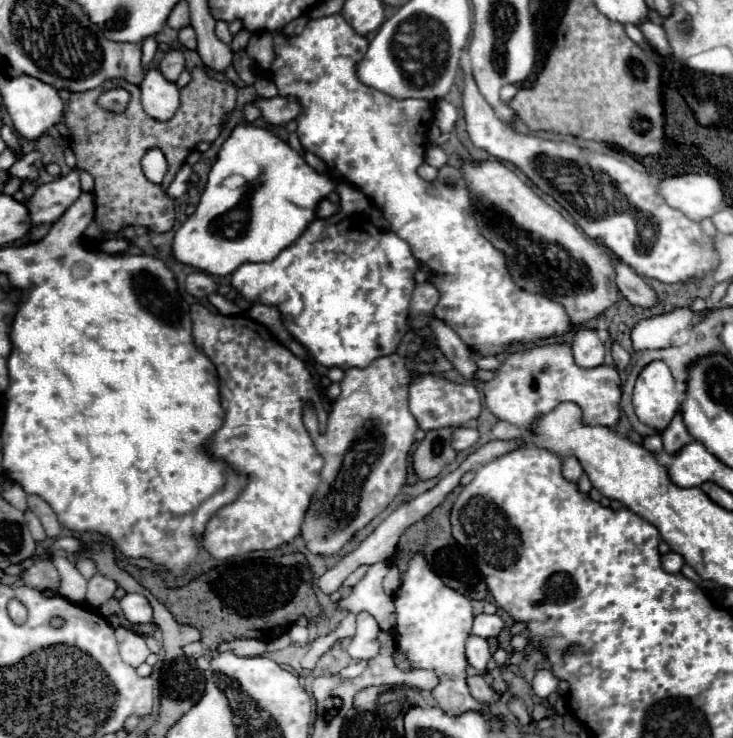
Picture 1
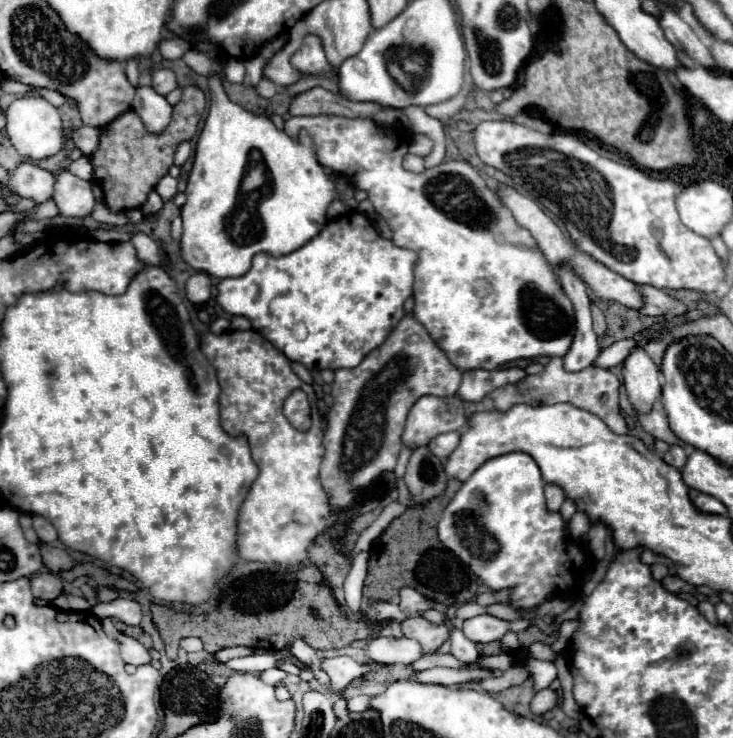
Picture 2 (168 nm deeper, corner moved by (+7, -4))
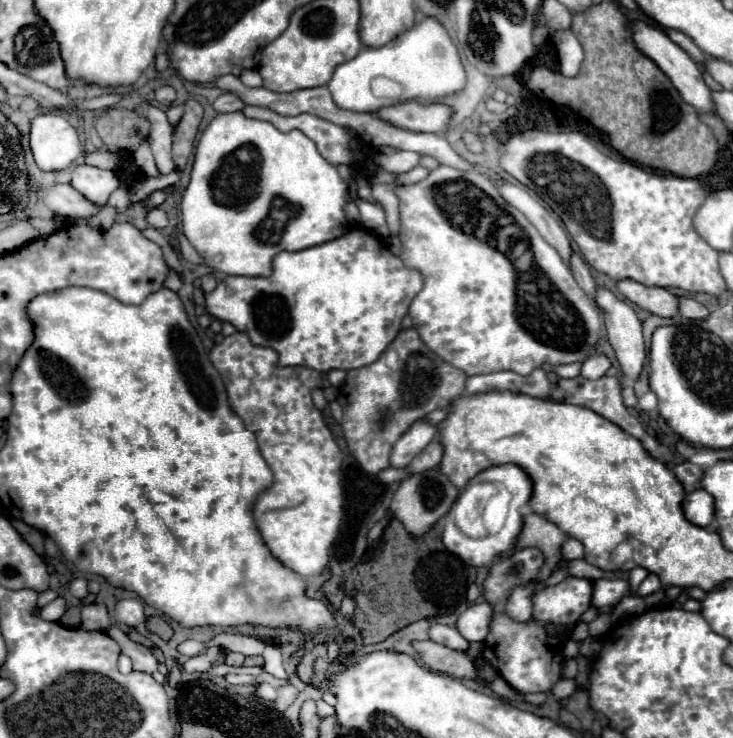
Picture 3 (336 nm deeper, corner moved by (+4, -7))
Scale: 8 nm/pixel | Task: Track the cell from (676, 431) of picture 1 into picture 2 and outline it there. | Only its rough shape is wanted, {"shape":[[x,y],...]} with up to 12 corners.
{"shape":[[671,446],[663,460],[669,466],[681,470],[685,464],[685,450],[681,446]]}

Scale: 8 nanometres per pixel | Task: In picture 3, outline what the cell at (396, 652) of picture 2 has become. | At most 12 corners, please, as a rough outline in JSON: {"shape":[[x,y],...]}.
{"shape":[[434,641],[414,643],[428,669],[476,681],[466,653]]}

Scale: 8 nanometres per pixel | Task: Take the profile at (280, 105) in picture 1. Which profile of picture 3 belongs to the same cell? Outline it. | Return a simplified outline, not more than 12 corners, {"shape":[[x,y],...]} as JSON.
{"shape":[[404,101],[376,115],[400,129],[442,133],[454,109]]}

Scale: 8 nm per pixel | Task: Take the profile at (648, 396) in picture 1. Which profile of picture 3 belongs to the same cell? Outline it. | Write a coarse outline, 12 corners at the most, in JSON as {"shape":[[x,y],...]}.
{"shape":[[604,285],[594,301],[624,375],[636,379],[646,357],[640,319]]}

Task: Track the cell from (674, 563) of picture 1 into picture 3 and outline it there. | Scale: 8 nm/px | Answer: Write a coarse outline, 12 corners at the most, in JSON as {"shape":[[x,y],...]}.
{"shape":[[656,575],[640,583],[638,595],[646,597],[662,589]]}

